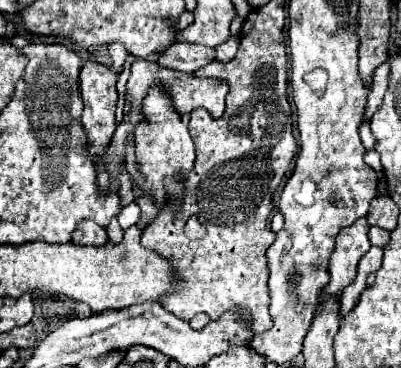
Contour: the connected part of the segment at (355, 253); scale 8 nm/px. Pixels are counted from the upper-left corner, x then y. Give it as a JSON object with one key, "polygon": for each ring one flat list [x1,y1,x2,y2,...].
{"polygon":[[364,216,360,222,354,222,352,226,348,226,348,230,342,230,336,236,336,246,334,246,330,266,328,266,330,282,322,290,324,294,338,298,342,290,354,280,360,258,372,246,368,240,368,230,370,230,370,224,368,224,368,218]]}

